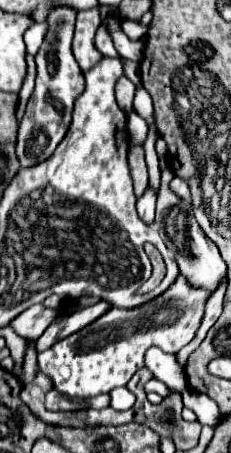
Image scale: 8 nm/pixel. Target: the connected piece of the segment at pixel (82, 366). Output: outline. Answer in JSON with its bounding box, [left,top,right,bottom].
[39,276,205,400]

